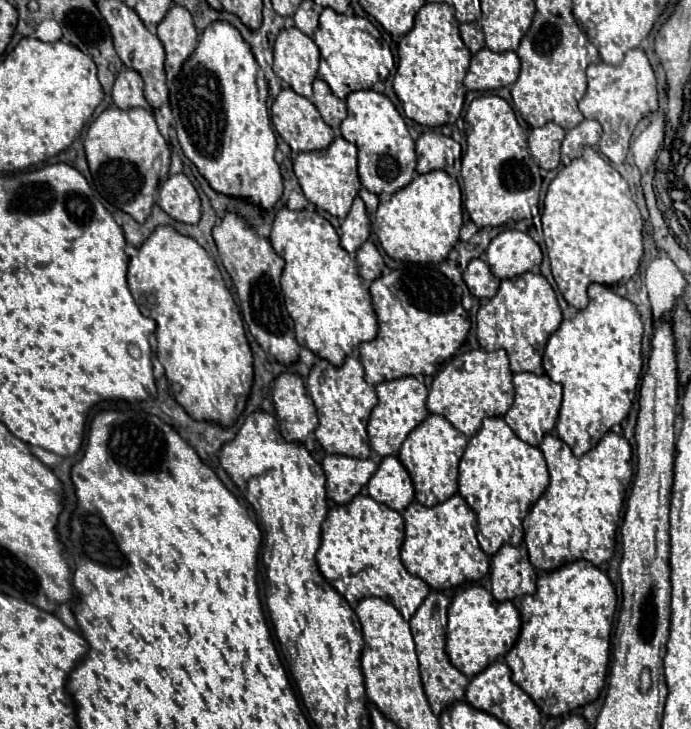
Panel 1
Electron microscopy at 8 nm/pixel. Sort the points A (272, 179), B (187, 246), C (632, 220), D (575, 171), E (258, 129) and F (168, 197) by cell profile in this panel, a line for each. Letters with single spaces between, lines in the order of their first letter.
A E
B
C D
F

